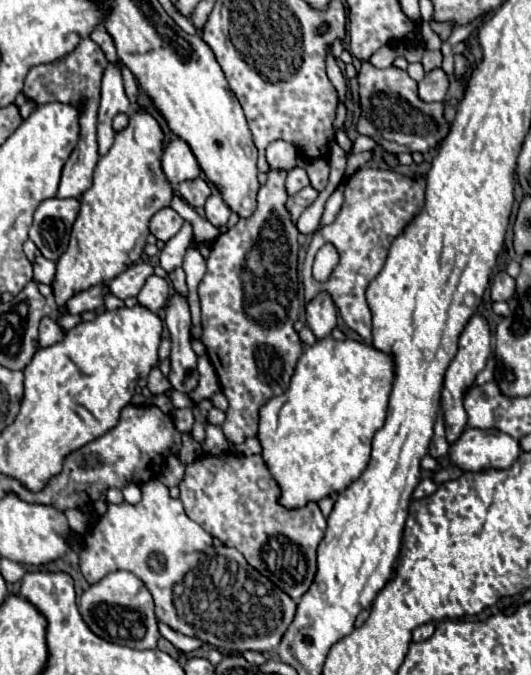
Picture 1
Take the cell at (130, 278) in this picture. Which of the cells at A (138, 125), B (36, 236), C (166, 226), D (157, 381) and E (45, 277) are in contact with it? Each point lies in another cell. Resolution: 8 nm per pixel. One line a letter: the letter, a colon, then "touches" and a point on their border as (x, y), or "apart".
A: touches (121, 272)
B: apart
C: apart
D: apart
E: apart

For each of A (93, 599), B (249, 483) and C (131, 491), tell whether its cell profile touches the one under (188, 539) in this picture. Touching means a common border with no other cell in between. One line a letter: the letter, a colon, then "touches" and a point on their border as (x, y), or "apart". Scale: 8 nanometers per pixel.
A: touches (139, 579)
B: touches (271, 581)
C: touches (138, 501)

